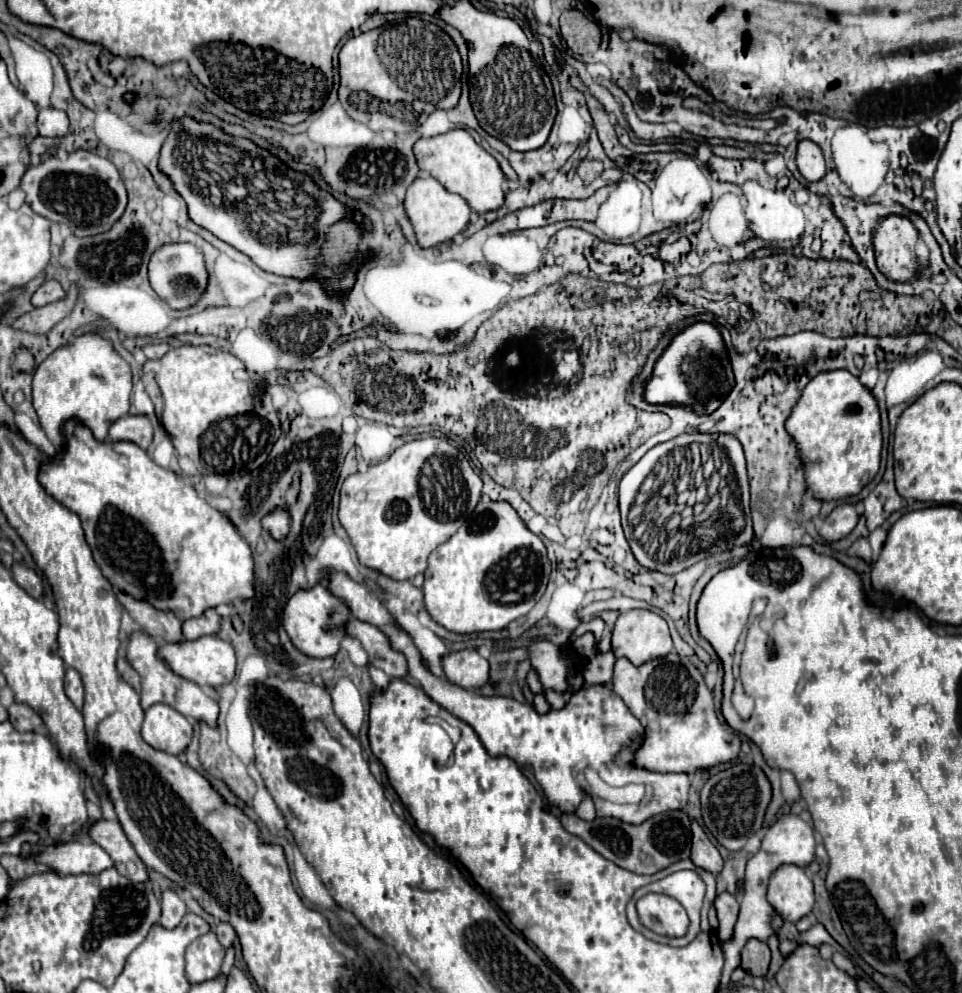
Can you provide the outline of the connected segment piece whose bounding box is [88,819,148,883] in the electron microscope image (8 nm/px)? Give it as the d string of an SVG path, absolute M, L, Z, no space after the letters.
M98 819L88 827L88 835L96 845L100 845L112 857L114 867L118 869L120 875L124 875L136 883L148 881L146 869L144 869L142 861L138 859L134 847L130 845L126 833L122 831L120 823Z

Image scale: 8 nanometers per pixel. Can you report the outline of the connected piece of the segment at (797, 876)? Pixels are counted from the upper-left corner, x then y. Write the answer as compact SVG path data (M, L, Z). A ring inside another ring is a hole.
M782 865L770 877L768 901L784 921L796 923L814 907L814 887L804 869Z

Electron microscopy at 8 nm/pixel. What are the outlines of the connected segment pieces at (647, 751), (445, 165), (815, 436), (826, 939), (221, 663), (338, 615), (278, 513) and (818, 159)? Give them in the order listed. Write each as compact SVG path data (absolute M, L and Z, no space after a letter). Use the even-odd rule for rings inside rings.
M676 655L648 661L640 667L628 659L618 659L614 667L614 693L622 697L630 713L644 725L644 739L634 751L634 765L656 773L696 773L740 755L740 739L724 729L716 717L712 691L706 687L696 667L686 667ZM648 685L648 703L646 689Z
M452 129L438 137L418 139L414 143L414 157L416 157L420 171L430 173L450 193L464 197L472 211L486 213L486 211L498 209L504 203L504 189L502 189L502 183L506 181L504 173L500 171L496 159L490 153L486 153L470 137L470 133L466 129Z
M838 369L828 373L818 373L800 393L800 401L792 407L788 421L784 423L788 435L796 441L800 449L800 459L806 473L808 491L820 501L836 501L858 495L864 485L868 485L880 467L880 449L882 449L882 431L880 431L880 413L872 393L854 377L852 373Z
M816 923L810 931L802 933L802 935L798 937L798 943L810 943L810 945L814 945L814 947L818 947L820 943L828 943L837 951L844 952L843 948L830 936L825 927L820 923Z
M200 637L196 641L180 641L180 643L164 643L160 645L160 657L168 663L168 667L200 685L200 687L212 687L212 689L218 689L226 683L230 683L234 679L234 673L236 673L236 653L234 653L234 647L226 641L222 641L220 637Z
M320 579L314 589L298 591L290 597L284 609L282 625L294 643L294 647L308 657L332 657L340 649L340 641L346 637L344 625L350 619L350 609L328 591L328 581Z
M274 509L272 513L266 513L262 527L272 539L282 541L290 533L290 513L286 509Z
M812 141L798 143L798 171L806 181L820 181L826 175L826 163L822 151Z

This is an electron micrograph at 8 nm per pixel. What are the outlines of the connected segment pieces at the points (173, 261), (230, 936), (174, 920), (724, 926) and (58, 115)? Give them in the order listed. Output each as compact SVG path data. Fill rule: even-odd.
M168 243L168 245L160 247L150 259L148 275L150 275L152 289L162 299L166 299L172 309L186 309L186 307L194 305L200 299L202 291L206 289L206 281L208 281L204 257L202 257L200 249L190 243Z
M218 923L218 927L216 927L216 937L218 937L218 941L222 943L222 947L230 947L232 941L236 939L236 931L234 931L232 925L228 925L228 923Z
M166 889L166 891L162 893L160 903L162 903L160 925L166 927L166 929L174 929L174 927L182 921L184 913L186 913L186 903L184 903L184 901L176 895L176 891L172 891L172 889Z
M718 893L716 901L714 901L714 907L716 907L716 913L718 913L718 921L720 921L718 937L720 937L720 941L726 941L726 939L732 937L732 929L734 929L734 923L738 919L740 905L738 905L734 895Z
M54 107L38 111L38 131L42 137L62 137L68 133L68 115Z

